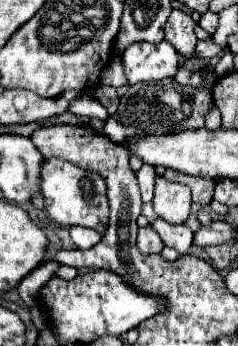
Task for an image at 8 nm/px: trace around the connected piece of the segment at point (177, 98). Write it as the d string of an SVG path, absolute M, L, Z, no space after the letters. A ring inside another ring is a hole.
M173 79L165 81L153 81L153 83L137 83L129 85L127 93L121 97L117 115L109 117L105 123L103 133L113 139L115 143L121 143L127 135L161 135L161 133L175 133L185 129L201 129L205 127L205 115L213 107L211 91L197 89L197 87L185 87L175 83ZM163 113L163 115L153 115Z

